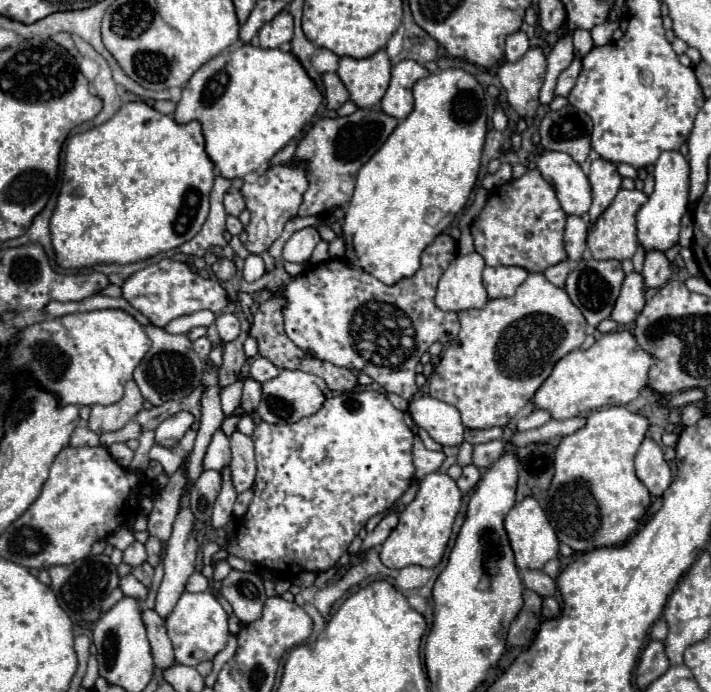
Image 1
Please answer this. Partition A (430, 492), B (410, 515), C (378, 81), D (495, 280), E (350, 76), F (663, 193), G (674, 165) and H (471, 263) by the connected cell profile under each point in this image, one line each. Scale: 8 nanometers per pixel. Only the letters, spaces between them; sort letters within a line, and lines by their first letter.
A B
C E
D
F G
H

